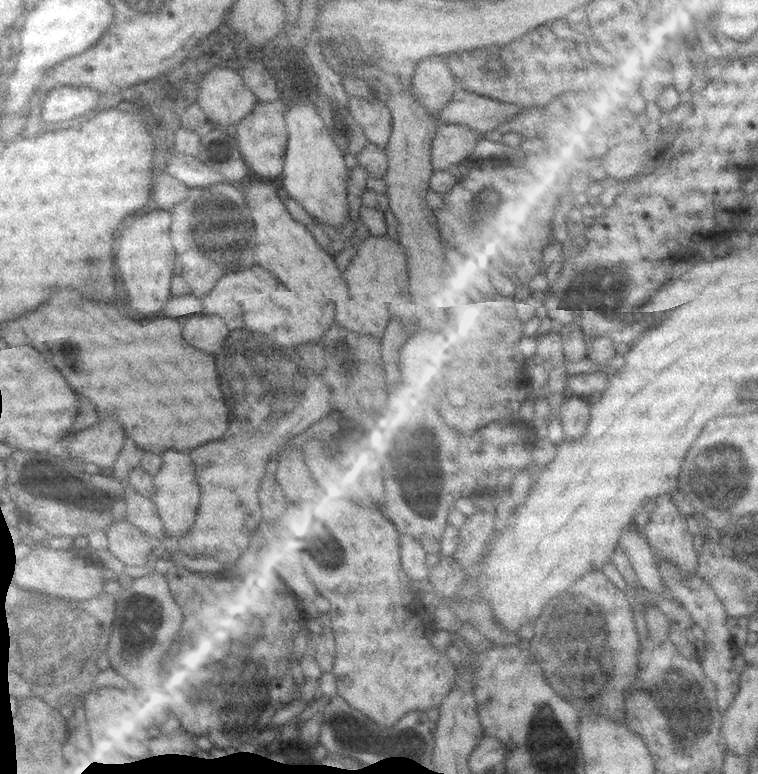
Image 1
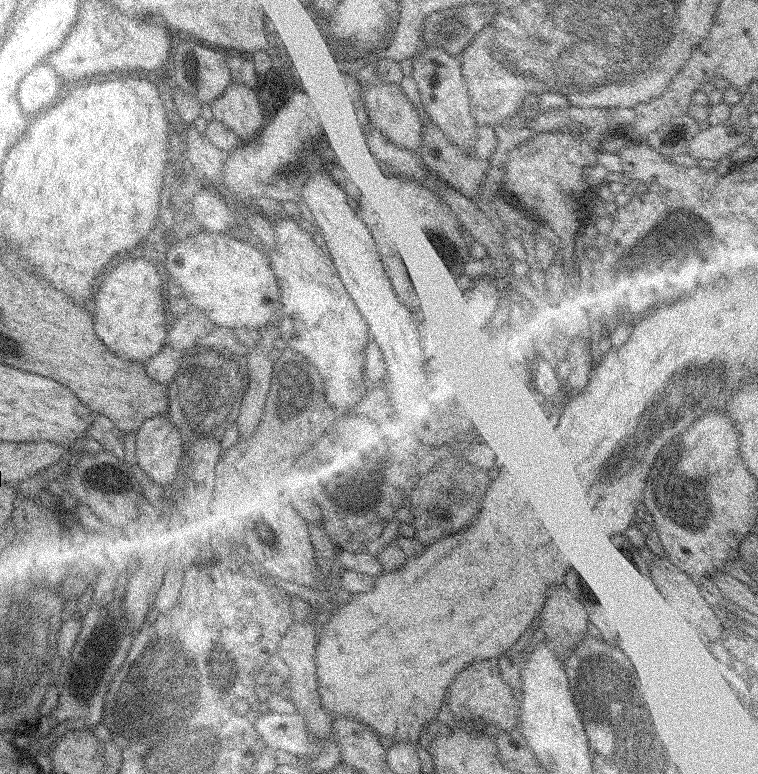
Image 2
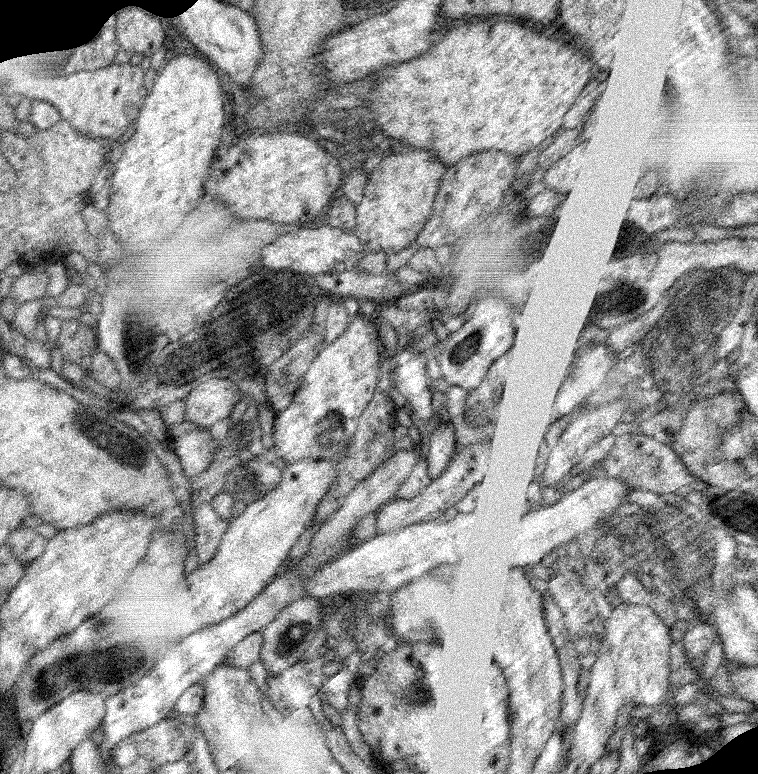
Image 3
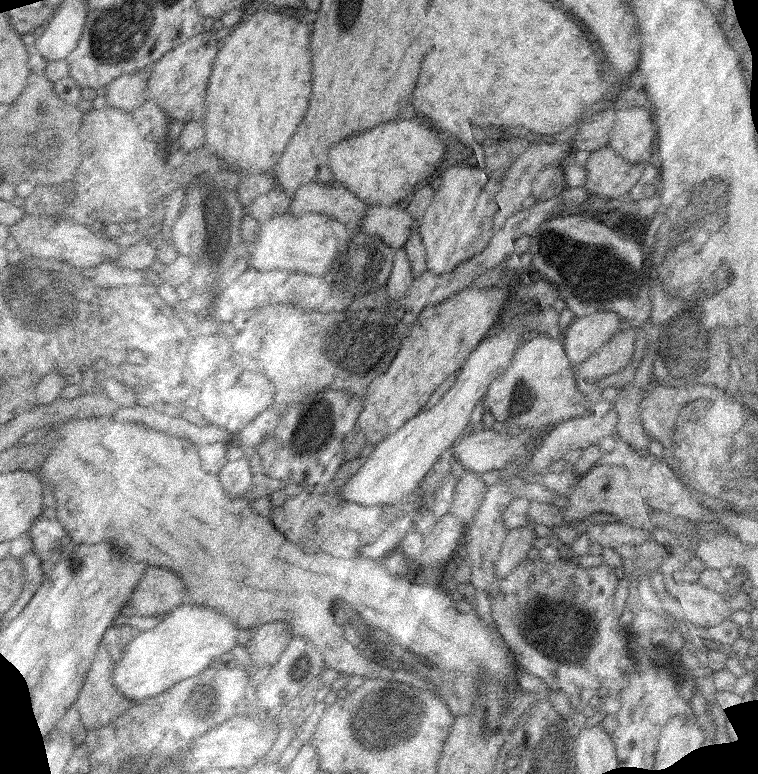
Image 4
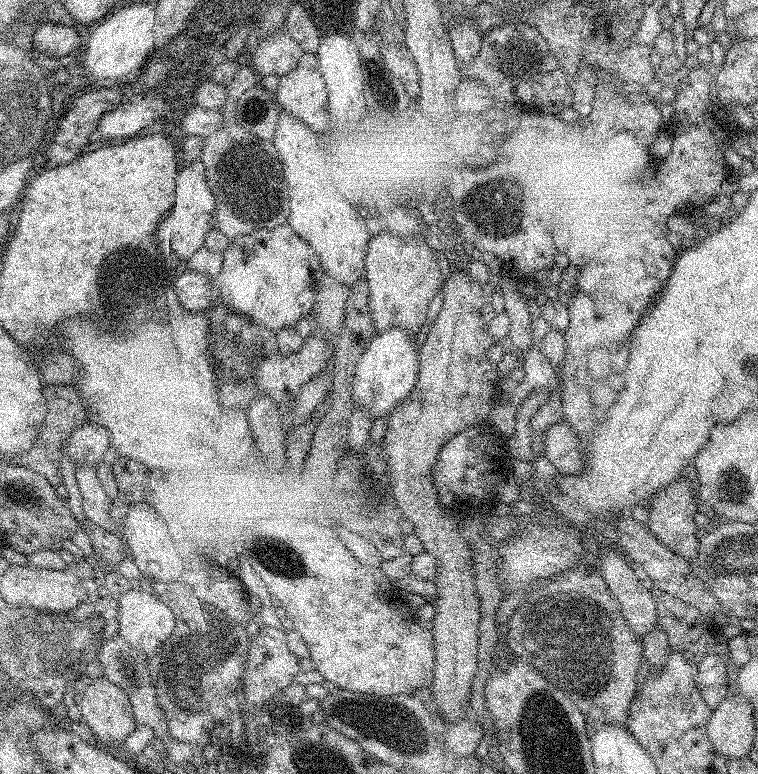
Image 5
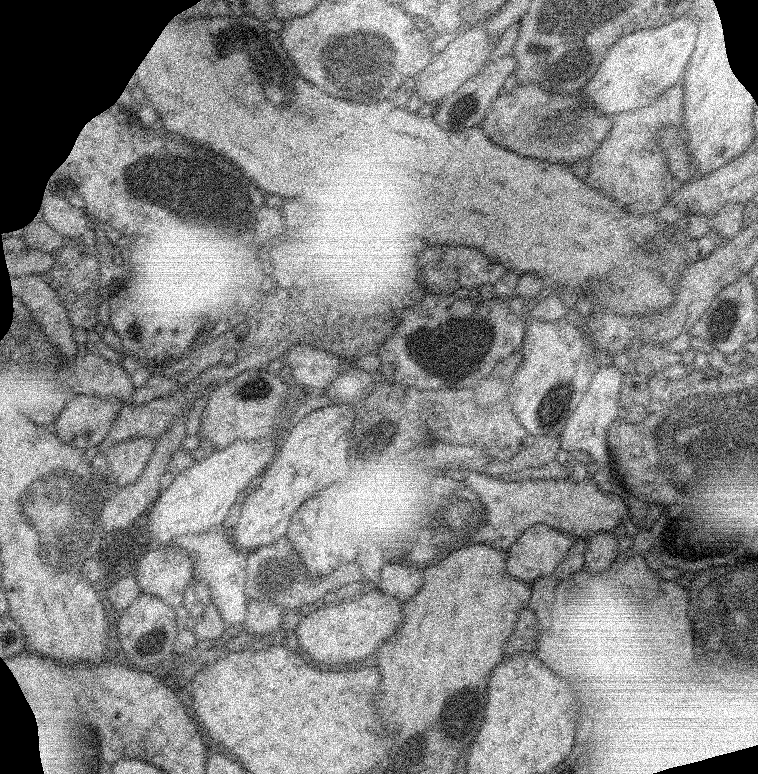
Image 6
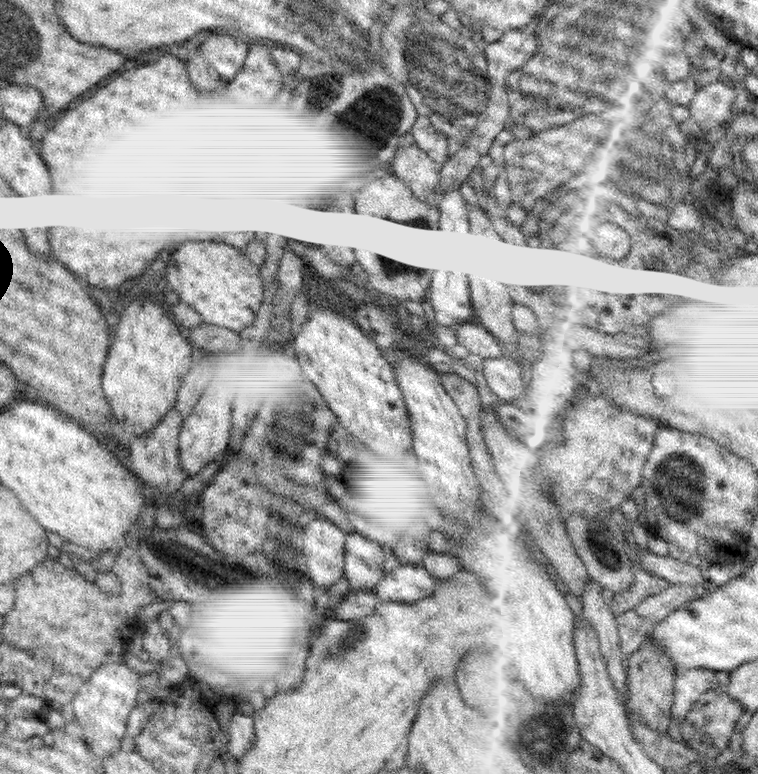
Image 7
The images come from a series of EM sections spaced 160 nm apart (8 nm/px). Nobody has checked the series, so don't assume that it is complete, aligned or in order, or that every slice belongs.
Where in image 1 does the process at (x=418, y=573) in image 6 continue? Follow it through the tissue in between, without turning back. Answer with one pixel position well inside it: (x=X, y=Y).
(x=206, y=332)

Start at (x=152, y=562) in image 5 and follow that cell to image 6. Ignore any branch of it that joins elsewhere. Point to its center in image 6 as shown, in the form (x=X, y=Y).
(x=535, y=551)

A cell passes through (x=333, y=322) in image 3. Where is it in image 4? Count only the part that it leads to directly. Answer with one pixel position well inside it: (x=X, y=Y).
(x=401, y=276)

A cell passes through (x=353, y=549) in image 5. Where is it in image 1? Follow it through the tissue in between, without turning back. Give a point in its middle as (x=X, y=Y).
(x=413, y=556)

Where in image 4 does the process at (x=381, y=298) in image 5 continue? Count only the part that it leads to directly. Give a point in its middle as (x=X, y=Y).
(x=536, y=388)

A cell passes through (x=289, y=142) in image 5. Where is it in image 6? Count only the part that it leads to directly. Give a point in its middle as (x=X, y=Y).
(x=315, y=456)

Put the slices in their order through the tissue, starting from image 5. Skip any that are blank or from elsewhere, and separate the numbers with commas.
5, 1, 6, 2, 4, 7, 3

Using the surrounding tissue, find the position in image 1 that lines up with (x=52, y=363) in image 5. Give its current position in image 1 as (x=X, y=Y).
(x=61, y=359)

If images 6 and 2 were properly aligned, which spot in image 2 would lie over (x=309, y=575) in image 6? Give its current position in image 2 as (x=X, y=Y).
(x=210, y=268)

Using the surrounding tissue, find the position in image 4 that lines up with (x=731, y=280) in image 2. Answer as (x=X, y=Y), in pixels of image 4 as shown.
(x=544, y=682)

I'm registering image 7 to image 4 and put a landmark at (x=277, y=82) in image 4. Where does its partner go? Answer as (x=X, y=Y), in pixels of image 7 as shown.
(x=46, y=436)

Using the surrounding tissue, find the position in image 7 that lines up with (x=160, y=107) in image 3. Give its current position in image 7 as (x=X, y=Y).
(x=32, y=484)

